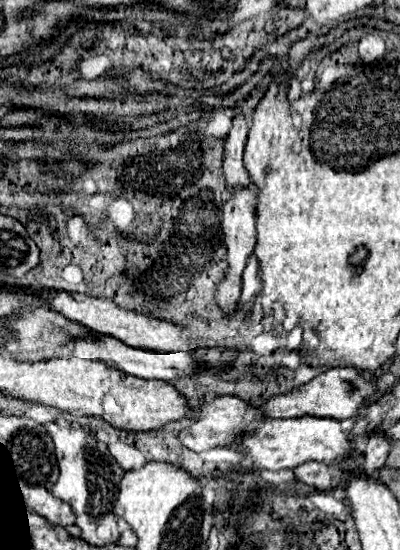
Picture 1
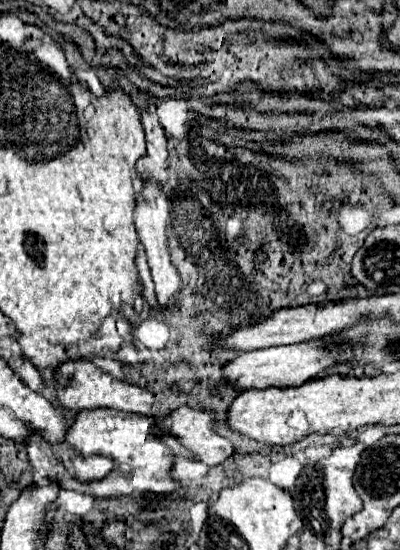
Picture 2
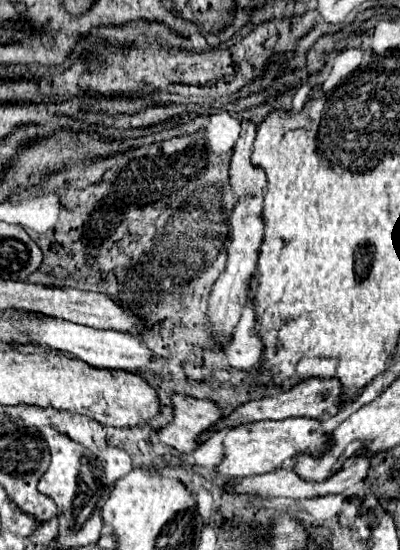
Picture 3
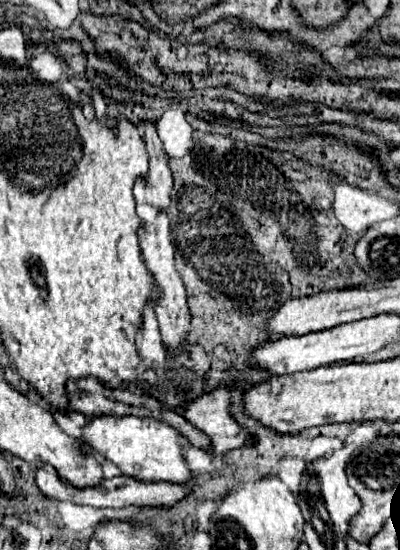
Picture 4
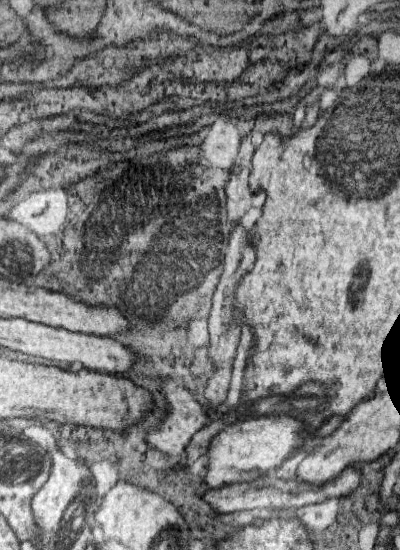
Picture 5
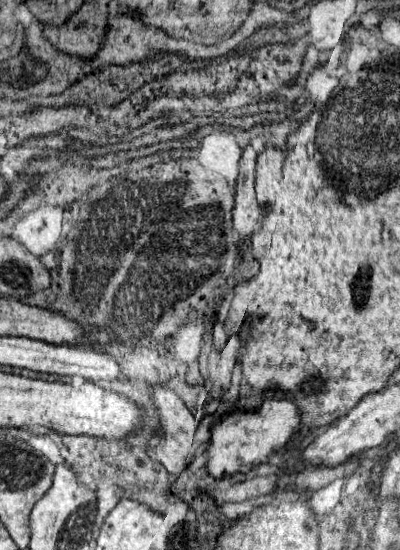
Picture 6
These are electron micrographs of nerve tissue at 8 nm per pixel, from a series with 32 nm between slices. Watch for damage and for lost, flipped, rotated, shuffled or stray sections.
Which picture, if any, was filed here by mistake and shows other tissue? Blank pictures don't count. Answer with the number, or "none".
none

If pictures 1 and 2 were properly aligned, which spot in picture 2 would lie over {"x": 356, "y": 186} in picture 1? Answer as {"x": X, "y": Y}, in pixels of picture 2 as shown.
{"x": 33, "y": 170}

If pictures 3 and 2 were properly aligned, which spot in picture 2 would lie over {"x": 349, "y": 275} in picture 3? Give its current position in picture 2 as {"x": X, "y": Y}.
{"x": 51, "y": 266}

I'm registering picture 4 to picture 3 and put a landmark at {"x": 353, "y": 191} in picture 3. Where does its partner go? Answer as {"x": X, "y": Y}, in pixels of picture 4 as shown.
{"x": 41, "y": 201}

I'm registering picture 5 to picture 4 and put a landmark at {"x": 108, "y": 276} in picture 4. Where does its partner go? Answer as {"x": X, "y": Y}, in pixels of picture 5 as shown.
{"x": 290, "y": 276}

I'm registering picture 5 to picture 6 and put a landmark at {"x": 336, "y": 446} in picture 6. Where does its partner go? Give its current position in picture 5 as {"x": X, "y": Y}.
{"x": 331, "y": 461}

